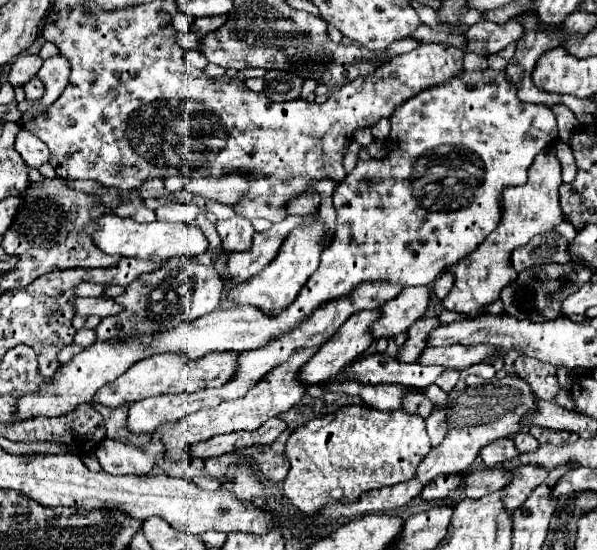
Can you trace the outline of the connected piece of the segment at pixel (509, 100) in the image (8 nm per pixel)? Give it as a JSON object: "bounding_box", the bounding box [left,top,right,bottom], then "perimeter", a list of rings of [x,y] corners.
{"bounding_box":[18,69,558,419],"perimeter":[[[482,69],[482,71],[466,71],[460,73],[460,77],[452,77],[452,81],[444,81],[444,85],[432,85],[432,89],[424,89],[424,93],[418,93],[416,97],[412,97],[412,101],[404,101],[404,105],[400,105],[400,109],[396,109],[396,113],[392,113],[390,117],[390,135],[386,139],[386,155],[382,159],[368,159],[368,161],[358,161],[354,171],[346,175],[346,179],[342,179],[334,191],[334,209],[336,209],[336,233],[332,243],[324,249],[322,259],[320,259],[320,267],[314,271],[314,275],[308,279],[308,283],[304,285],[304,289],[300,289],[298,297],[280,313],[276,315],[268,315],[262,313],[262,309],[256,309],[254,305],[236,305],[236,309],[216,309],[212,313],[206,313],[204,317],[198,317],[196,321],[188,321],[184,325],[178,325],[176,329],[164,331],[156,337],[140,337],[140,339],[128,339],[128,341],[106,341],[100,343],[96,341],[90,349],[78,353],[68,365],[62,365],[54,377],[50,379],[50,383],[46,385],[46,389],[30,393],[26,397],[20,399],[18,403],[18,419],[28,419],[28,417],[36,417],[36,415],[46,415],[46,417],[56,417],[56,415],[64,415],[68,411],[72,411],[76,405],[80,403],[88,403],[92,399],[92,395],[106,383],[114,381],[116,377],[120,377],[130,365],[134,365],[136,361],[154,355],[154,353],[168,353],[168,351],[182,351],[186,353],[190,359],[198,359],[208,351],[248,351],[248,349],[260,349],[260,345],[268,345],[268,341],[276,341],[286,333],[292,333],[292,329],[296,329],[302,321],[306,321],[308,317],[312,317],[312,313],[316,313],[316,309],[320,309],[322,305],[348,297],[360,283],[364,281],[384,281],[390,285],[402,285],[402,287],[412,287],[412,285],[432,285],[438,275],[448,267],[454,265],[456,261],[460,261],[462,257],[466,257],[468,253],[472,253],[472,249],[476,249],[498,225],[500,221],[500,193],[504,187],[508,185],[524,185],[528,181],[528,169],[534,161],[534,157],[548,147],[548,143],[558,139],[558,129],[556,129],[556,117],[552,113],[552,109],[546,105],[528,105],[526,101],[518,99],[516,93],[516,85],[512,85],[512,81],[508,81],[506,71],[496,71],[496,69]]]}

